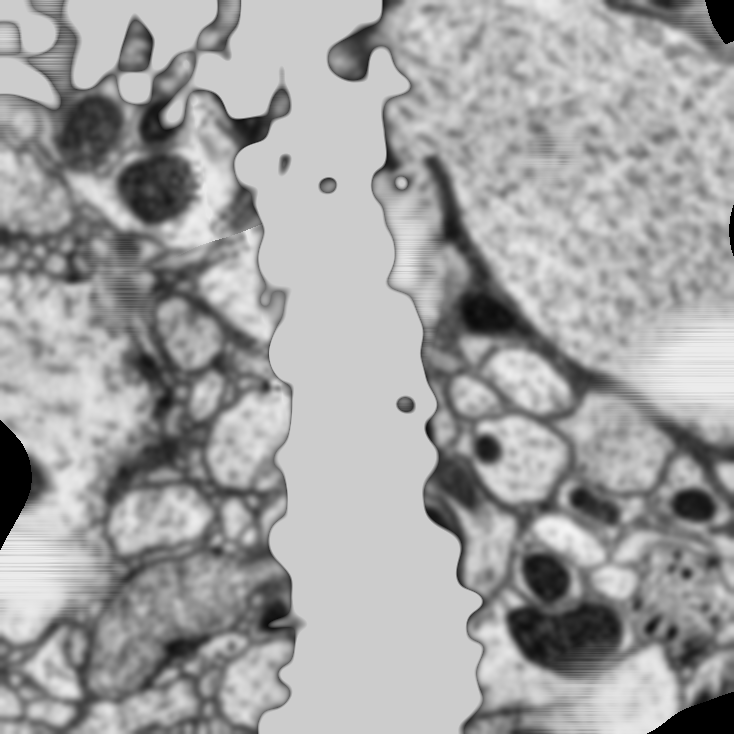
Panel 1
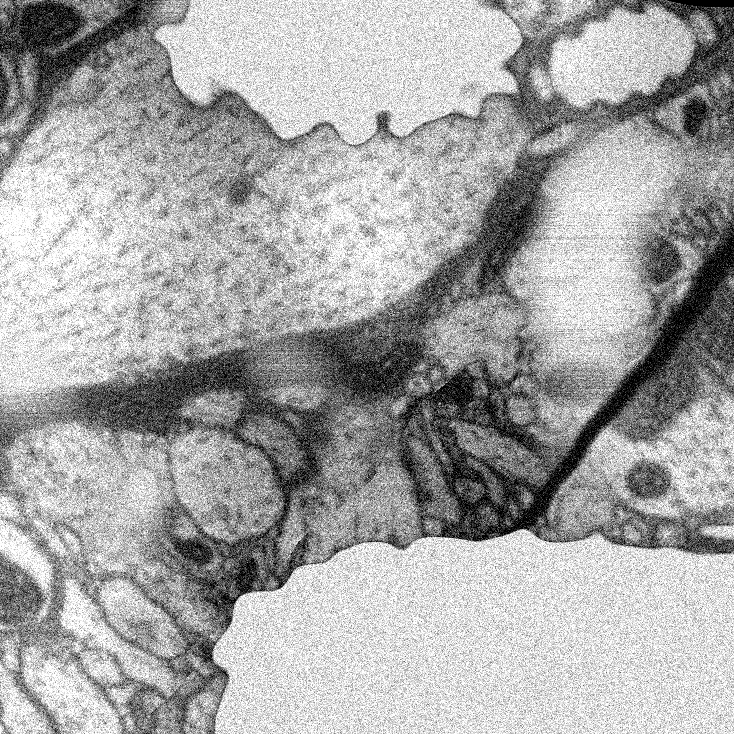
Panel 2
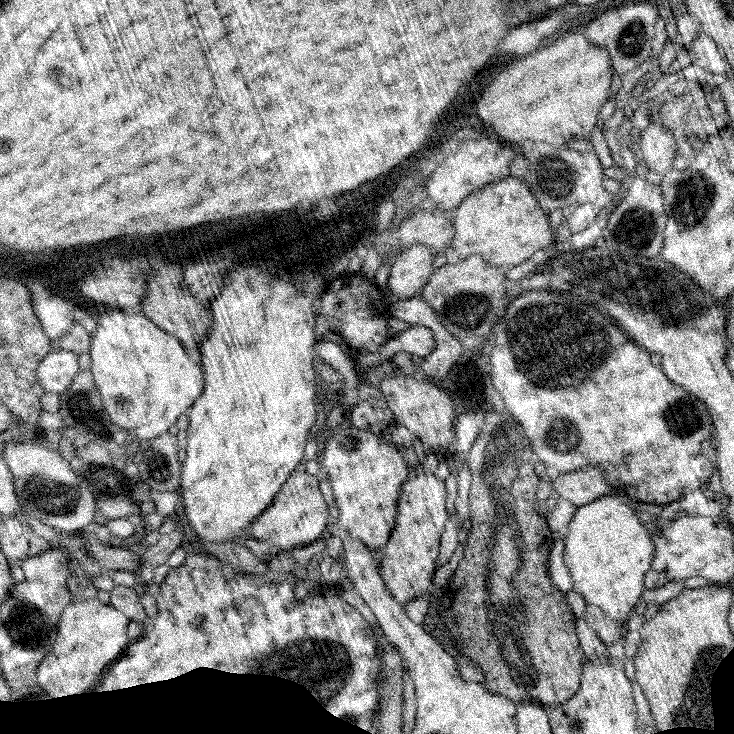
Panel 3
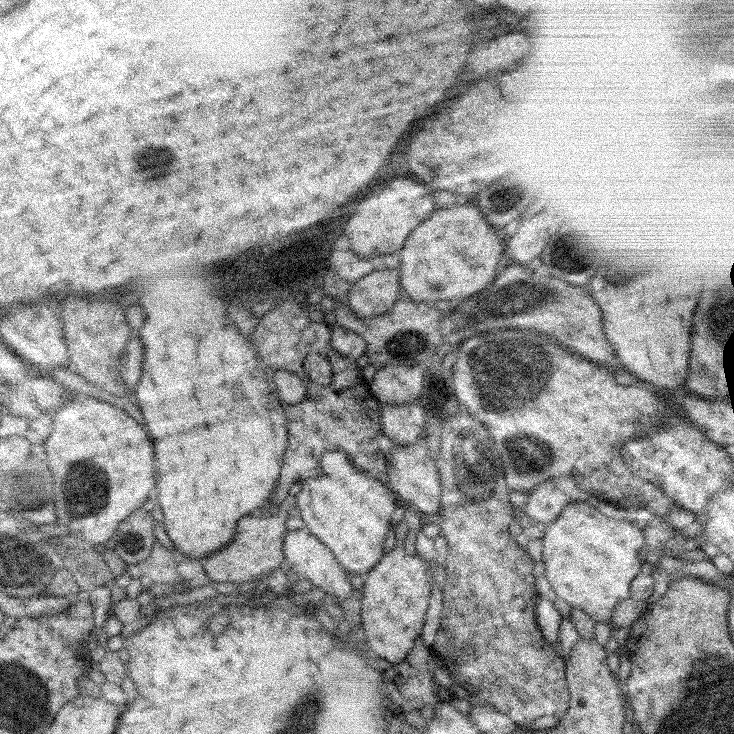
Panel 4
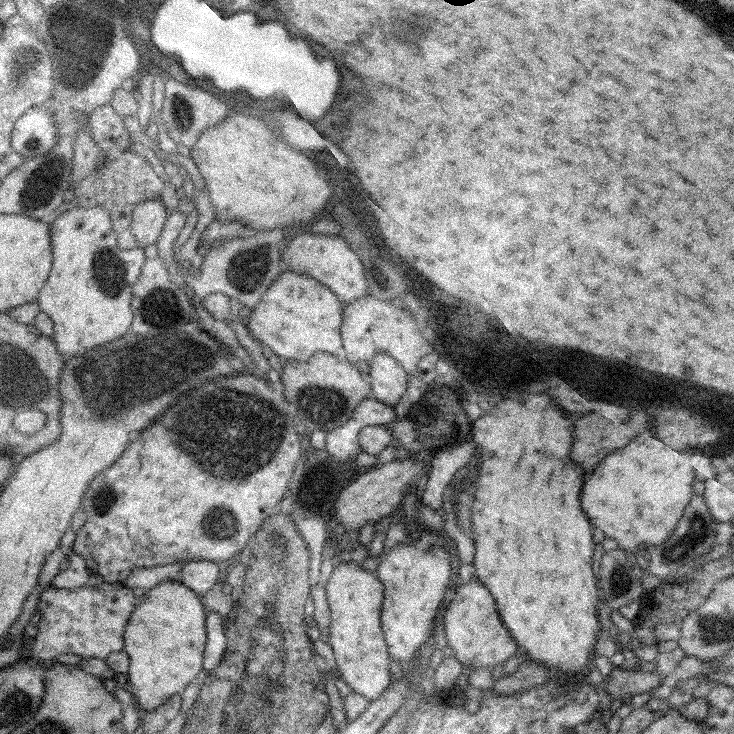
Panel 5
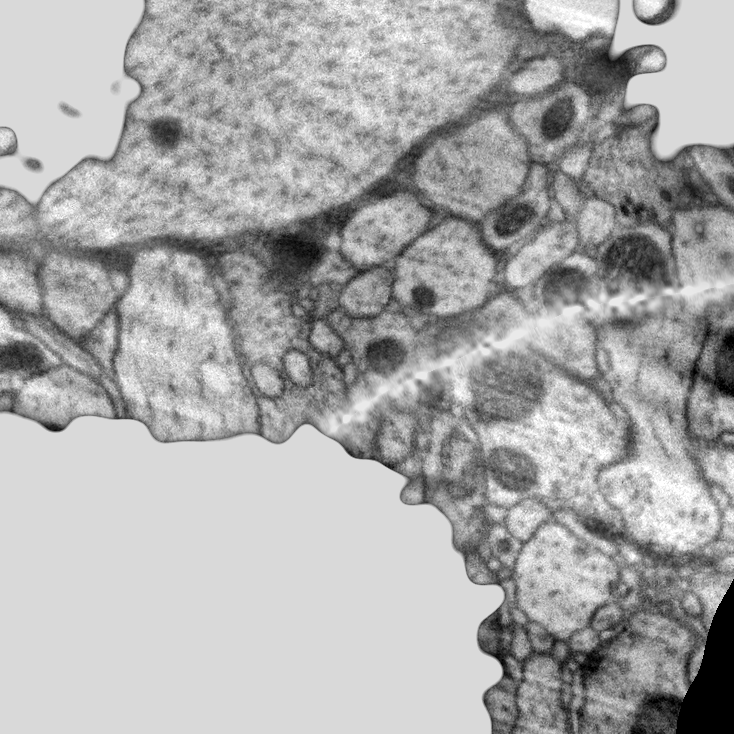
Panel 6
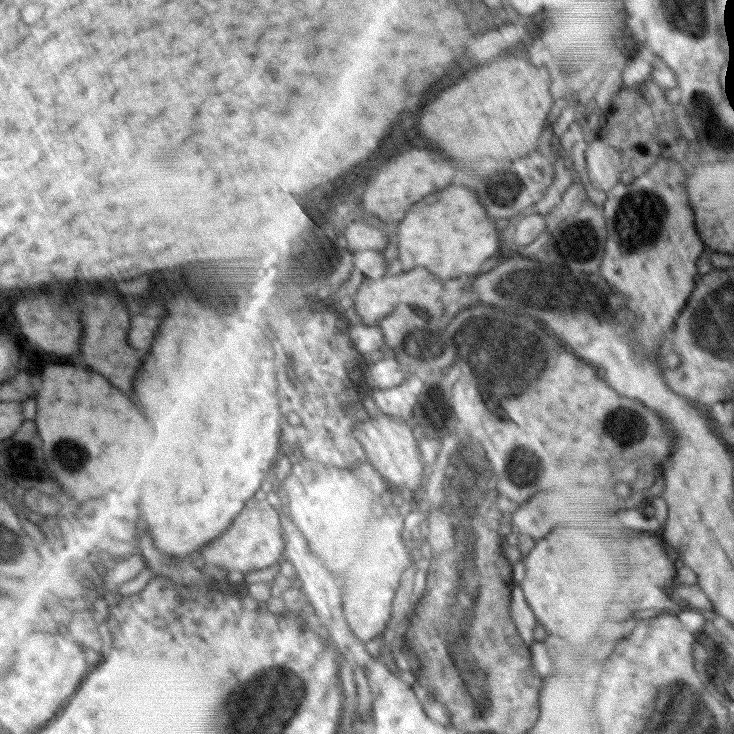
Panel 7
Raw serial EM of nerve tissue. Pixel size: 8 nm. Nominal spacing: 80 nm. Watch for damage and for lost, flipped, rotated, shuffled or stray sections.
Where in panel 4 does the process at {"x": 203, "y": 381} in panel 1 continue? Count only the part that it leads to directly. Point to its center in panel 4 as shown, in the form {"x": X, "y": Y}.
{"x": 310, "y": 559}

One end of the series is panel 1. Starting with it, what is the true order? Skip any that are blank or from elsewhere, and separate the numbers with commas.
1, 6, 4, 7, 3, 5, 2

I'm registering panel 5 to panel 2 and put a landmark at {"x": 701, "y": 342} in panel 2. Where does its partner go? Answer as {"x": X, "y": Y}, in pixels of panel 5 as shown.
{"x": 160, "y": 393}

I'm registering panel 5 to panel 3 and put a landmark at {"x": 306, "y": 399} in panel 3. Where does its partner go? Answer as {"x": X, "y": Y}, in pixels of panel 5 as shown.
{"x": 477, "y": 507}

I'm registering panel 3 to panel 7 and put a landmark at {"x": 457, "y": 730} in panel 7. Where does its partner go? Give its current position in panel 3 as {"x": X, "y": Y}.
{"x": 498, "y": 698}

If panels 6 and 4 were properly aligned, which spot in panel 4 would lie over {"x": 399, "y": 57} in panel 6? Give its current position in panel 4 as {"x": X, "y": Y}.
{"x": 377, "y": 51}

